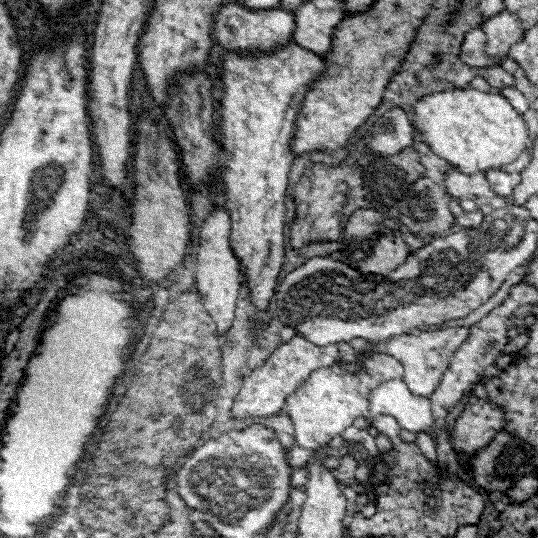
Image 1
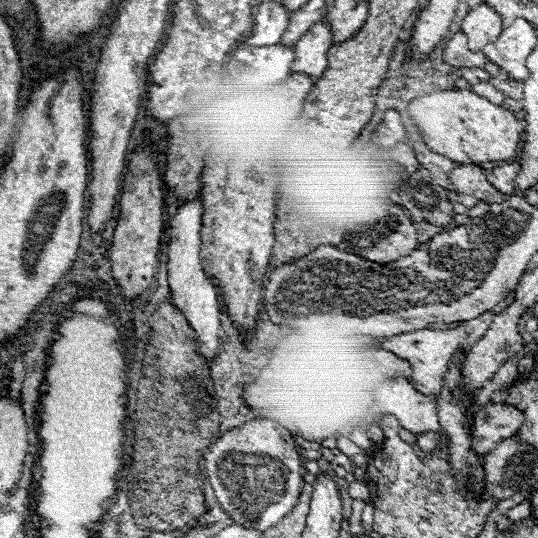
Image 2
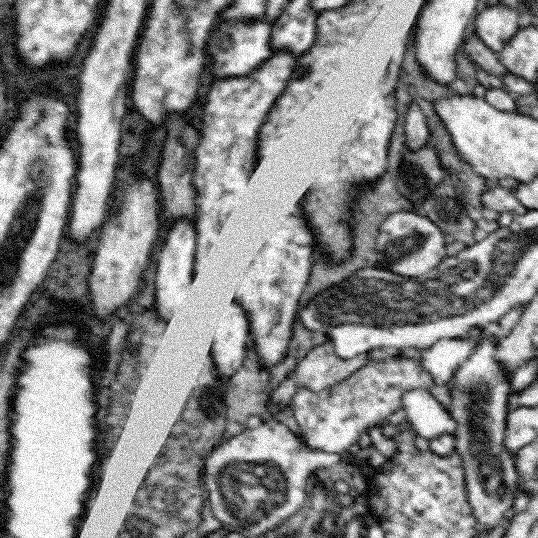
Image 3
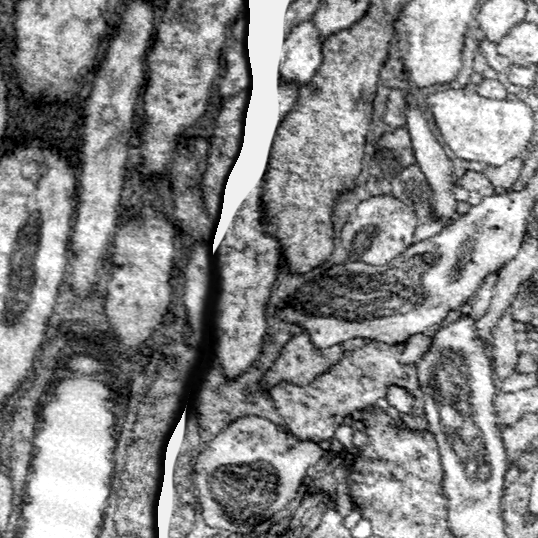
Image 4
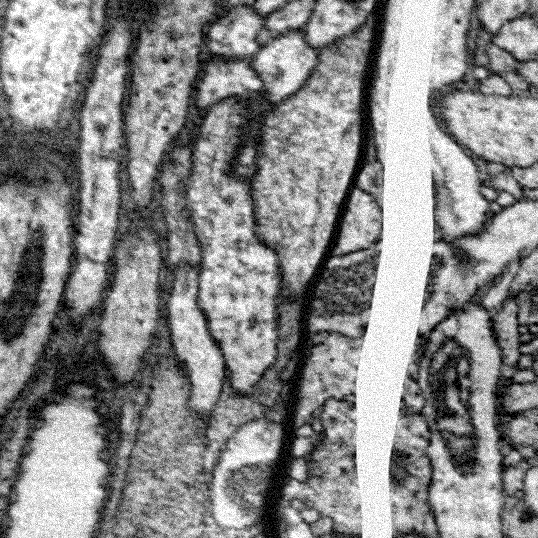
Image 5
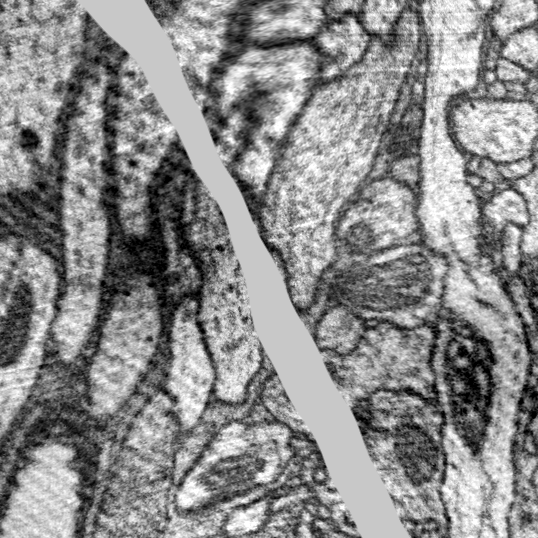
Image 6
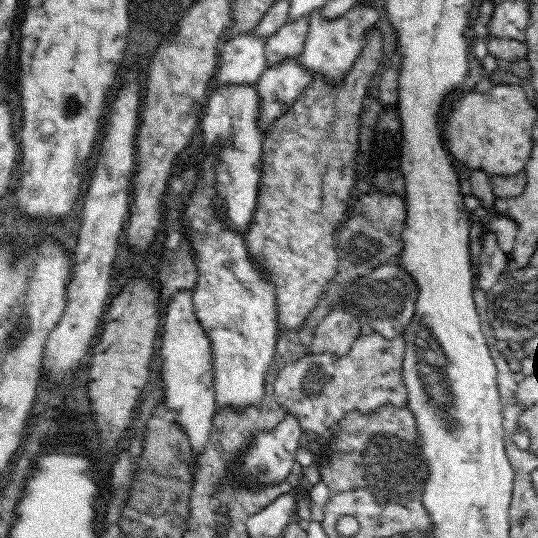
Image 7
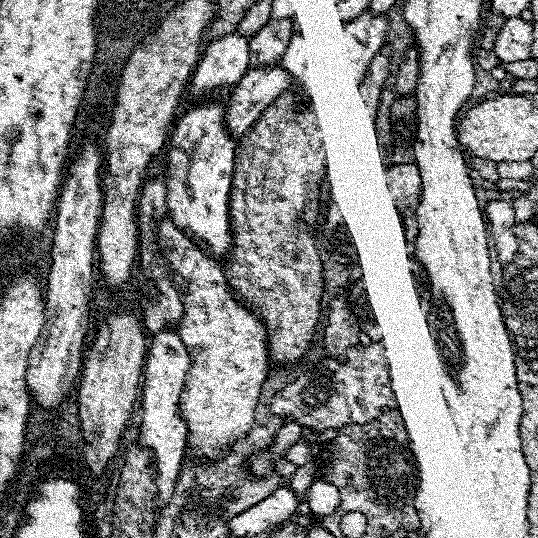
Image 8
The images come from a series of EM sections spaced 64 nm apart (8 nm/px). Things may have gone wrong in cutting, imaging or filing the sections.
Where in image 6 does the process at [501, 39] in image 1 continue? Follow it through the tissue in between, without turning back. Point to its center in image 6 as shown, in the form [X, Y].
[520, 9]

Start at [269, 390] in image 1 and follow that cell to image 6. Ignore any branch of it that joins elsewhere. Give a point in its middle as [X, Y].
[338, 331]

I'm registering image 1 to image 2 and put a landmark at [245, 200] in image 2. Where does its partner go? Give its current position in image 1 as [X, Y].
[260, 224]

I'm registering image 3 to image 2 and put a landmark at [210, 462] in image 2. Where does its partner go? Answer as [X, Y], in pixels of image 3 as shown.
[210, 469]

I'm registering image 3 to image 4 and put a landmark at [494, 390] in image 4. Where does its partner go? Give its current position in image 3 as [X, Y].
[519, 403]

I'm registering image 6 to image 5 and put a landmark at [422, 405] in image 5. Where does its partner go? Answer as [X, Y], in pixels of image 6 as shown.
[439, 398]

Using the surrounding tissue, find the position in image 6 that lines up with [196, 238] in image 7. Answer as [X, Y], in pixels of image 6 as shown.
[197, 255]

